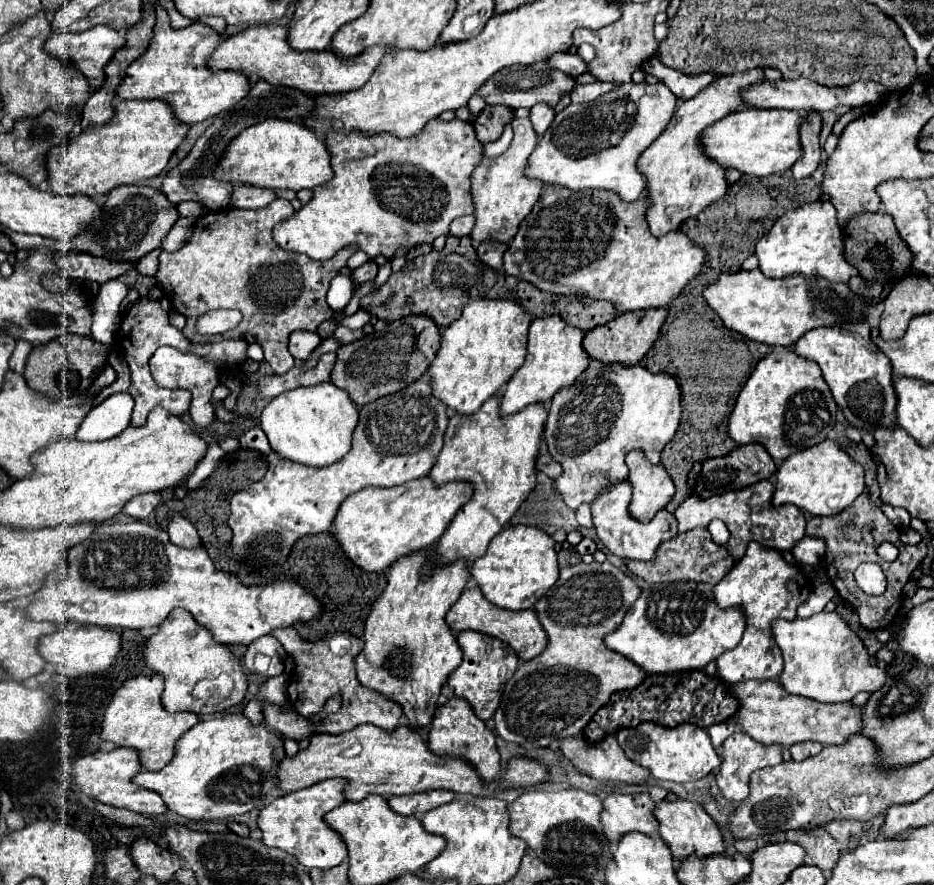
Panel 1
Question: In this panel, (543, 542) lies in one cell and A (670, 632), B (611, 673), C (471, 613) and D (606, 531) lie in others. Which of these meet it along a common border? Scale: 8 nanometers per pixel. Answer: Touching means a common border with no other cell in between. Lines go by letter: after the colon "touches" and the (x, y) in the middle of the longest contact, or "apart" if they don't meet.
A: apart
B: touches (548, 589)
C: touches (500, 606)
D: apart

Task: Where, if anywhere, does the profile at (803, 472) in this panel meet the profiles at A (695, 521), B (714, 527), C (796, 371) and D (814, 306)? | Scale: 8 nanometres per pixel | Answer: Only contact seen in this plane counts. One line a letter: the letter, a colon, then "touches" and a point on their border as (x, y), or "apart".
A: touches (783, 504)
B: apart
C: touches (804, 448)
D: apart

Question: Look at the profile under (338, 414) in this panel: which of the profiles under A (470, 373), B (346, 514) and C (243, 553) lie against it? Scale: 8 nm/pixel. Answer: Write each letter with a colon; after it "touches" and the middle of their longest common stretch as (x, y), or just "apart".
A: apart
B: apart
C: touches (327, 464)

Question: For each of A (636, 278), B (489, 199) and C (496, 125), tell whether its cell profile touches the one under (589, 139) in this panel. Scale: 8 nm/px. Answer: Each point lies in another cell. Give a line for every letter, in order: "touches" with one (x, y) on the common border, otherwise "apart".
A: touches (595, 188)
B: touches (528, 163)
C: apart

